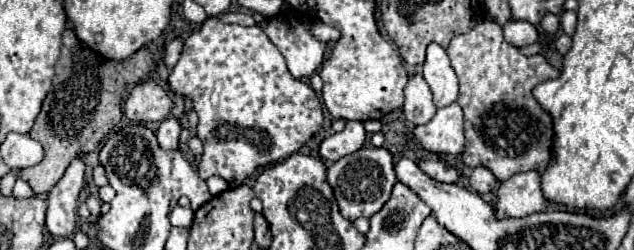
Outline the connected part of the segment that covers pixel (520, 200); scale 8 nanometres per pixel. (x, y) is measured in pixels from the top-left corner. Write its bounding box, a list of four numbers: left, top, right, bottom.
[495,170,547,218]

